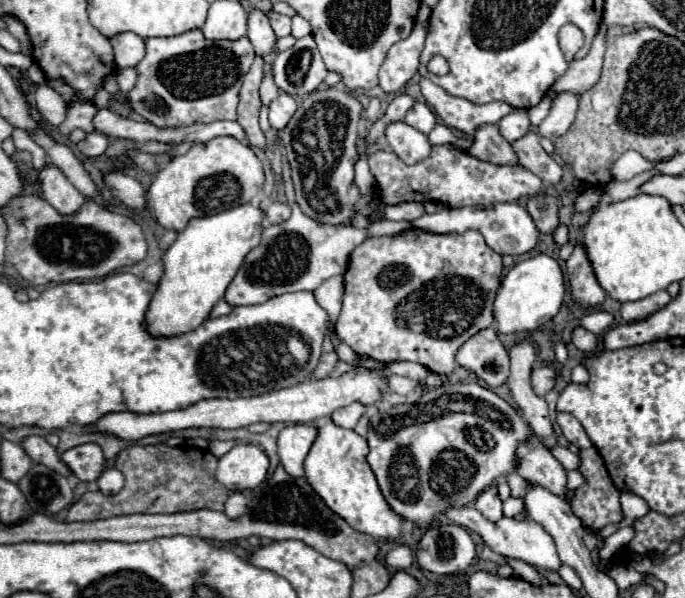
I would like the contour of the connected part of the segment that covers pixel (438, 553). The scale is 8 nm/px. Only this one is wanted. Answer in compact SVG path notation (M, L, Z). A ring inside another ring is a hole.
M434 526L418 544L420 568L438 576L462 572L474 560L474 542L462 526Z

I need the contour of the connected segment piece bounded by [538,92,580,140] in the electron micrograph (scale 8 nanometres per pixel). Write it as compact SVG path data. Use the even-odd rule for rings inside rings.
M558 92L552 102L550 114L538 126L540 136L546 136L550 140L556 140L558 136L562 136L574 122L578 102L580 102L580 96L576 92Z

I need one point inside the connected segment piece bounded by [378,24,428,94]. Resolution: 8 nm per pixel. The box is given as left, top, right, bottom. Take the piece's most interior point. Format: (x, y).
(401, 64)

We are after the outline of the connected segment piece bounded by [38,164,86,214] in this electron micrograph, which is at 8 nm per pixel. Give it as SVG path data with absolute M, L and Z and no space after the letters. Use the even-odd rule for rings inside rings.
M44 164L44 168L38 172L38 178L44 200L60 214L74 214L86 202L86 198L54 164Z

